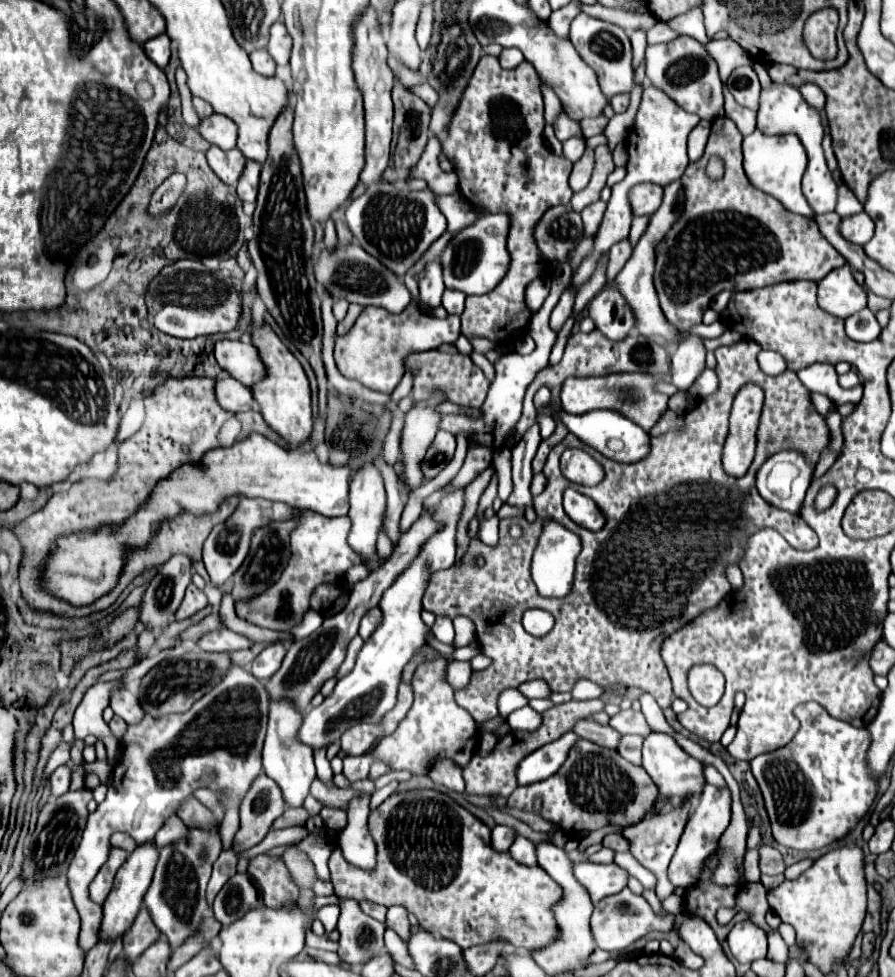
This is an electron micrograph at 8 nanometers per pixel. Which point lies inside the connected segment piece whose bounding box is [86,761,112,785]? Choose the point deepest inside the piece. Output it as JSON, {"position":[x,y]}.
{"position":[103,770]}

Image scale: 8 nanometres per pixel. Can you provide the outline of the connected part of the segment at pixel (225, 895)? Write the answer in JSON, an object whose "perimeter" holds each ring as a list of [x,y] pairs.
{"perimeter":[[[238,873],[216,895],[212,911],[222,925],[230,925],[236,919],[242,919],[248,909],[256,909],[260,905],[262,899],[252,879],[246,873]]]}

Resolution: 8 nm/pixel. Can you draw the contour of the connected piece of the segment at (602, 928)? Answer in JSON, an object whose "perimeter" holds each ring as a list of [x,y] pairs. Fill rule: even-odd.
{"perimeter":[[[628,887],[616,895],[604,897],[600,903],[596,903],[592,919],[590,919],[590,927],[592,927],[592,935],[596,939],[596,945],[610,953],[628,949],[632,943],[636,943],[642,935],[648,935],[650,931],[670,931],[672,925],[674,925],[674,915],[666,913],[666,917],[658,917],[652,911],[652,907],[648,905],[648,901],[642,895],[634,895]]]}

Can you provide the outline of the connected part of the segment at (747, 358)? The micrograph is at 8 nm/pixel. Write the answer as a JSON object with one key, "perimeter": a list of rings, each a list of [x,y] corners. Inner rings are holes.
{"perimeter":[[[740,339],[738,343],[730,347],[718,347],[714,351],[718,359],[718,379],[720,387],[714,395],[698,399],[694,403],[694,409],[684,415],[686,427],[684,431],[670,431],[658,437],[652,437],[652,451],[644,461],[638,463],[616,463],[612,459],[604,459],[598,451],[582,443],[576,435],[568,433],[562,443],[558,443],[544,465],[544,475],[548,477],[548,485],[542,495],[534,497],[534,507],[538,513],[538,519],[530,525],[524,519],[516,519],[516,525],[522,529],[522,535],[518,539],[508,535],[508,519],[500,521],[500,543],[496,549],[486,547],[482,541],[472,541],[462,565],[454,565],[444,571],[434,571],[430,577],[430,583],[426,587],[422,605],[426,611],[432,611],[434,615],[464,615],[474,621],[476,625],[476,637],[480,643],[480,649],[486,657],[490,657],[494,663],[480,671],[472,673],[472,679],[468,687],[462,687],[460,691],[454,691],[456,703],[466,709],[476,723],[488,721],[498,715],[498,693],[506,687],[518,687],[524,681],[532,679],[544,679],[552,687],[552,691],[572,691],[574,683],[578,679],[590,679],[598,683],[600,687],[612,685],[612,683],[624,683],[628,687],[642,687],[646,689],[656,703],[662,709],[668,709],[674,701],[674,691],[670,683],[668,669],[660,657],[660,641],[664,641],[664,635],[678,631],[686,623],[692,623],[692,619],[720,603],[730,591],[730,583],[724,575],[724,569],[728,563],[740,563],[740,555],[744,555],[744,547],[748,543],[748,535],[770,527],[776,529],[794,549],[808,551],[812,549],[812,543],[816,541],[816,533],[804,523],[800,515],[780,511],[764,499],[760,499],[760,493],[756,491],[756,471],[760,469],[760,463],[768,459],[768,455],[776,455],[780,451],[788,451],[788,447],[796,447],[796,451],[804,451],[812,463],[820,461],[822,451],[830,445],[830,429],[826,425],[826,419],[812,407],[812,401],[806,397],[806,387],[800,383],[794,371],[784,371],[776,377],[764,375],[758,367],[756,355],[760,345],[752,339]],[[746,383],[756,383],[764,389],[764,409],[758,429],[758,453],[754,463],[750,465],[748,473],[744,477],[732,477],[726,475],[720,465],[722,445],[728,435],[728,415],[732,409],[732,401],[740,387]],[[566,447],[580,447],[586,453],[590,453],[606,471],[606,477],[596,487],[584,487],[568,481],[560,473],[560,455]],[[566,487],[572,487],[580,491],[582,495],[588,495],[600,511],[606,517],[606,523],[600,531],[588,531],[574,523],[562,507],[562,491]],[[546,517],[554,517],[556,521],[564,523],[570,531],[578,533],[582,539],[582,553],[576,563],[576,575],[574,575],[574,587],[572,591],[562,599],[546,599],[540,597],[536,591],[536,585],[530,579],[530,559],[538,541],[538,535],[542,531],[542,521]],[[482,555],[486,559],[484,567],[474,565],[474,557]],[[526,609],[544,609],[552,613],[554,627],[544,637],[534,637],[522,629],[522,615]]]}

